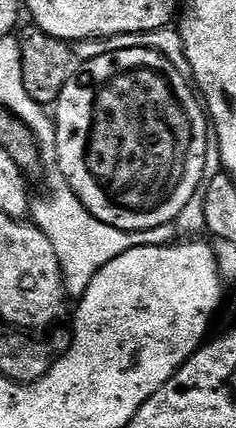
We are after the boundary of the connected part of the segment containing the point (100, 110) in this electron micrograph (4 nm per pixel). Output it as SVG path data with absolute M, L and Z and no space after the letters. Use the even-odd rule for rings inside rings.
M124 48L124 52L108 52L104 56L96 56L91 62L81 63L80 69L71 74L64 92L60 92L56 109L52 114L55 124L58 125L56 128L57 173L61 174L62 179L70 185L72 192L84 204L84 208L88 208L88 212L92 212L92 216L96 216L96 220L100 220L112 228L128 231L151 230L157 226L174 222L184 211L188 200L192 200L196 186L201 183L208 139L208 115L195 87L188 81L187 75L183 71L182 75L178 69L179 67L170 59L162 54L157 54L154 50Z

